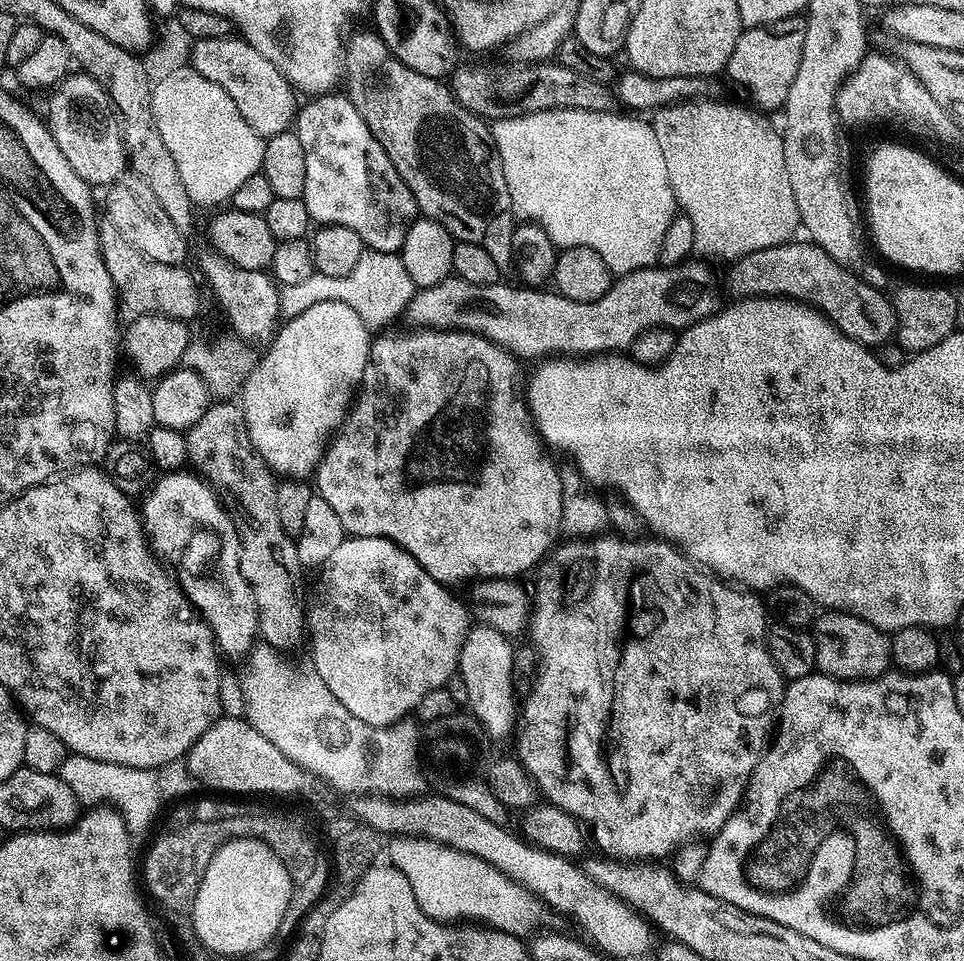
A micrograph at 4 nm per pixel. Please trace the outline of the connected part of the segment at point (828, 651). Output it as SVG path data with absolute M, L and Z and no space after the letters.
M825 611L817 615L814 625L816 668L836 680L877 680L889 671L892 664L892 645L889 637L857 616L845 612Z

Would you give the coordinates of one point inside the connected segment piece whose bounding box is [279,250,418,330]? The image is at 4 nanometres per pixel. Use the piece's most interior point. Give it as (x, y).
(378, 289)

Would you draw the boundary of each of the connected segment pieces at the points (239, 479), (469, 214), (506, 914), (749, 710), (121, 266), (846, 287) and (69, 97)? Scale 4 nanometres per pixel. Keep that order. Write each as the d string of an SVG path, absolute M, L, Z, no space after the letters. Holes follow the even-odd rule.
M212 402L209 403L206 414L202 414L202 419L194 422L194 426L189 428L186 433L186 450L188 451L188 464L194 469L195 475L199 476L212 493L220 500L220 505L224 507L224 511L228 513L228 517L232 520L234 530L238 534L238 542L240 543L240 569L242 570L242 578L246 578L249 587L252 588L252 598L256 603L256 619L258 621L259 637L265 642L272 645L277 650L288 650L291 644L296 644L300 639L306 636L306 608L300 605L300 596L296 593L296 583L300 580L300 572L302 573L302 565L298 558L298 550L296 549L295 539L287 536L282 530L282 522L278 522L278 506L276 505L276 486L277 477L272 469L266 466L266 462L254 450L254 446L250 442L250 434L246 430L246 418L244 411L236 402Z
M375 31L347 37L344 71L346 84L348 80L346 95L349 102L358 114L362 114L362 122L370 126L370 134L378 138L390 162L394 162L394 170L398 170L402 182L406 182L410 194L414 194L417 209L427 219L441 224L453 240L474 242L474 246L482 246L482 250L490 253L490 258L498 262L501 270L511 269L512 235L517 221L491 127L481 117L463 108L456 101L455 91L449 85L447 88L443 79L426 78L426 74L418 74L418 70L410 70L398 62Z
M400 835L387 841L386 856L392 859L389 860L391 867L406 874L418 906L430 918L445 922L462 919L483 922L487 927L501 928L521 938L527 937L527 932L537 931L545 901L474 853L460 851L438 840Z
M606 534L591 540L564 543L539 565L535 573L536 592L534 588L530 633L532 632L532 640L540 651L540 677L536 680L536 689L529 694L528 701L525 704L523 701L522 704L522 715L518 720L520 741L516 744L520 751L518 759L535 778L539 795L547 803L566 810L577 820L590 826L593 824L597 828L596 844L605 857L619 858L622 861L671 857L678 847L693 838L704 838L720 831L740 807L742 797L748 790L748 780L766 751L766 741L773 727L786 681L768 653L770 616L766 611L765 601L751 591L729 586L693 564L671 544L659 538L625 540ZM576 584L588 584L584 588L584 596L577 600Z
M100 224L100 249L110 270L110 278L116 287L121 305L124 304L136 316L165 316L175 320L192 322L200 312L201 281L184 264L163 264L146 259L126 238L118 234L113 224Z
M793 238L786 244L770 246L766 250L754 250L750 254L741 256L731 265L732 273L728 280L740 298L750 296L778 296L790 300L798 300L819 308L829 320L840 327L842 334L854 338L859 344L875 346L887 344L893 339L896 331L896 315L892 309L892 301L881 289L870 286L863 275L852 273L851 267L840 264L826 250L804 238Z
M87 72L77 73L65 76L49 95L53 96L48 100L46 123L58 150L74 166L74 174L90 186L107 186L126 172L122 121L104 87Z

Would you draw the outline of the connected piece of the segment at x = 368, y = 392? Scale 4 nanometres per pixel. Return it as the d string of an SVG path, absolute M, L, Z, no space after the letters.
M408 330L402 336L380 336L371 341L368 350L368 361L366 362L366 370L364 378L360 382L358 395L355 397L354 403L344 421L340 426L340 431L333 435L328 449L324 452L324 457L320 459L320 465L314 473L314 488L322 498L326 498L326 502L330 502L330 507L333 508L334 514L338 514L338 519L342 521L345 533L349 537L353 536L381 536L390 542L394 542L399 548L405 548L406 551L419 564L424 567L426 574L430 574L430 578L434 578L438 583L445 586L453 586L452 584L460 584L463 580L467 582L475 581L477 578L520 578L523 577L523 572L531 573L557 547L558 541L562 536L562 482L560 481L562 472L561 469L556 469L552 465L547 454L542 452L542 444L534 435L533 427L530 425L529 417L526 415L525 405L516 397L516 364L511 352L504 348L500 348L494 342L490 342L486 338L482 338L473 332L437 332L435 330Z

